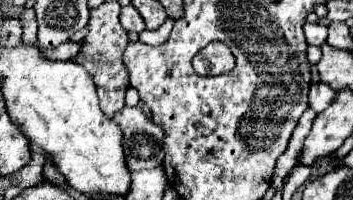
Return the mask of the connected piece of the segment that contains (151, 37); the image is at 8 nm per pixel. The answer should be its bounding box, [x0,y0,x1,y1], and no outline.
[139,17,174,46]

